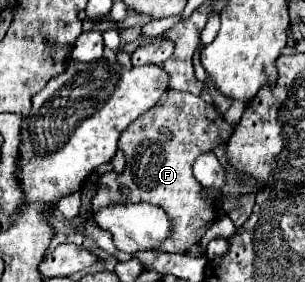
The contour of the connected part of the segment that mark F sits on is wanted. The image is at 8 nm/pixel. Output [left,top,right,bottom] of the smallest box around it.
[92,90,232,254]

